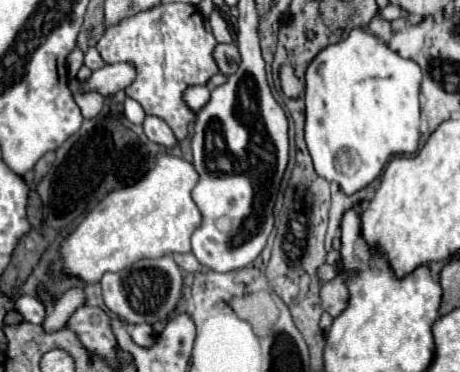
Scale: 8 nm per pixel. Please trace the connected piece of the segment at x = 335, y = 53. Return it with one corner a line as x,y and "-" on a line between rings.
352,28
348,38
322,48
306,70
306,126
304,140
320,176
336,182
346,194
354,194
376,180
390,156
406,152
414,154
420,140
420,80
422,72
414,60
402,58
398,52
374,36
366,28

